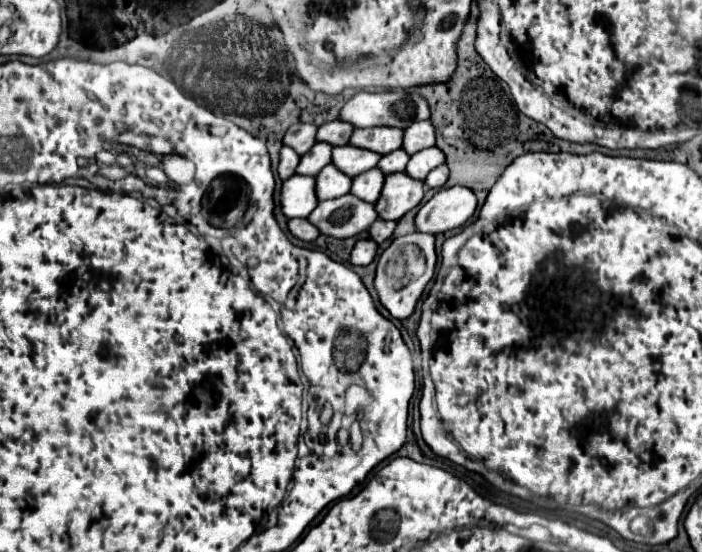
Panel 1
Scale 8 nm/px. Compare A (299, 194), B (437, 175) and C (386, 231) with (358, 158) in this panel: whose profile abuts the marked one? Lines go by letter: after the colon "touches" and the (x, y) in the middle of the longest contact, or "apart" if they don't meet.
A: apart
B: apart
C: apart

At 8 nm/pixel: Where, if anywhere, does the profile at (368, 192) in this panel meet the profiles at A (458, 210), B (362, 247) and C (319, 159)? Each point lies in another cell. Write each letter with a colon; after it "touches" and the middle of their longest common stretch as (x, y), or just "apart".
A: apart
B: apart
C: apart

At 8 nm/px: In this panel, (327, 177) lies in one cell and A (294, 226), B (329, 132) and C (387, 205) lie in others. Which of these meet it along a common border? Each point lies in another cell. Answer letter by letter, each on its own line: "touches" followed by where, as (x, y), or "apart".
A: apart
B: apart
C: apart

